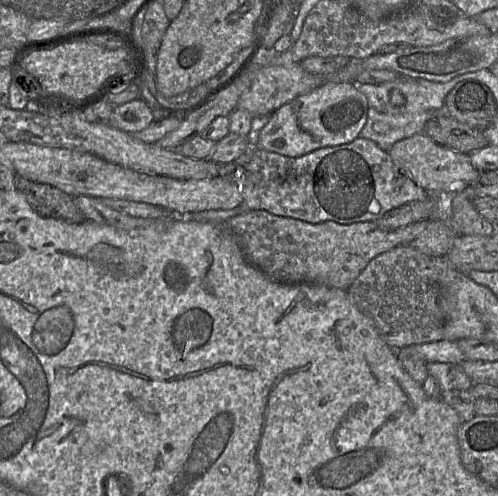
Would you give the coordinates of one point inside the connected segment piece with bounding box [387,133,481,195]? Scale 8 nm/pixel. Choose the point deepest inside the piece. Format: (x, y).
(435, 168)

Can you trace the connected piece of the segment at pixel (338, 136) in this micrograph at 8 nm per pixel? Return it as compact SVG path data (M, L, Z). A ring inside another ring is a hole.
M328 82L274 111L268 123L262 128L255 148L288 157L300 157L319 148L348 144L359 137L367 122L368 109L367 98L358 90L356 83Z

